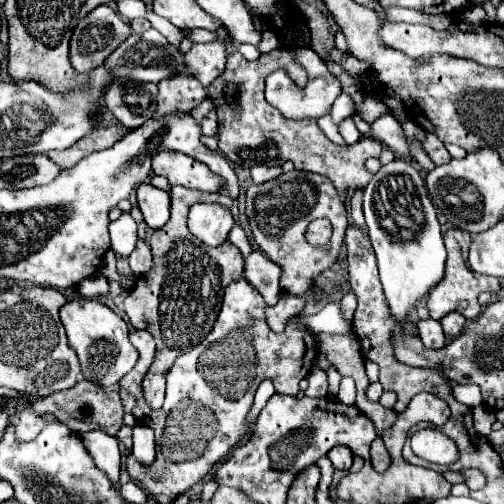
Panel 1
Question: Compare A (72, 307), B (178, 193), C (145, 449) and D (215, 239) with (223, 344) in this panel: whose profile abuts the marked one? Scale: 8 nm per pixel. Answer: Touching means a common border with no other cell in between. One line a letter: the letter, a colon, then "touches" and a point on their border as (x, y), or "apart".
A: touches (136, 361)
B: touches (177, 356)
C: touches (155, 447)
D: apart

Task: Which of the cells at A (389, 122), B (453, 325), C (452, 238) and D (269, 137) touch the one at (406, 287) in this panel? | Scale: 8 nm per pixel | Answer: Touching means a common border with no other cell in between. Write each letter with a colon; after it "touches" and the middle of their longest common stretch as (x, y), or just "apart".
A: touches (404, 158)
B: apart
C: touches (444, 267)
D: touches (368, 182)

